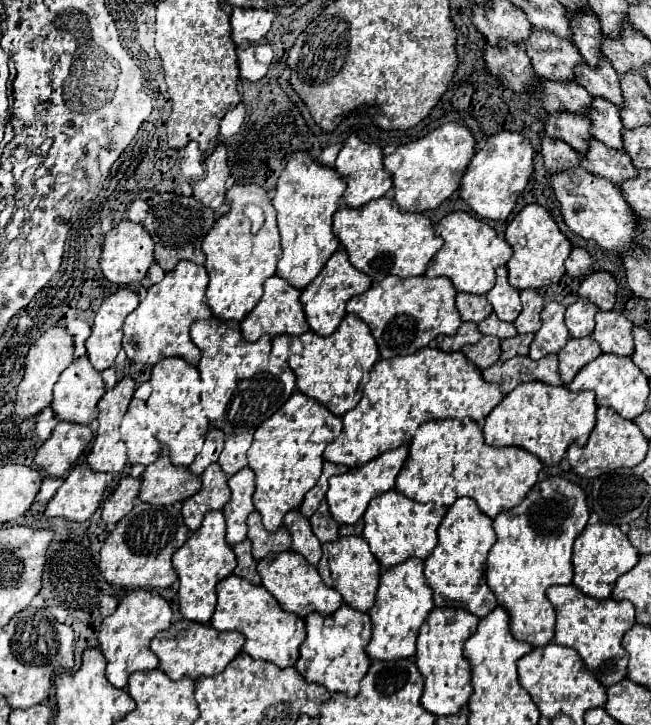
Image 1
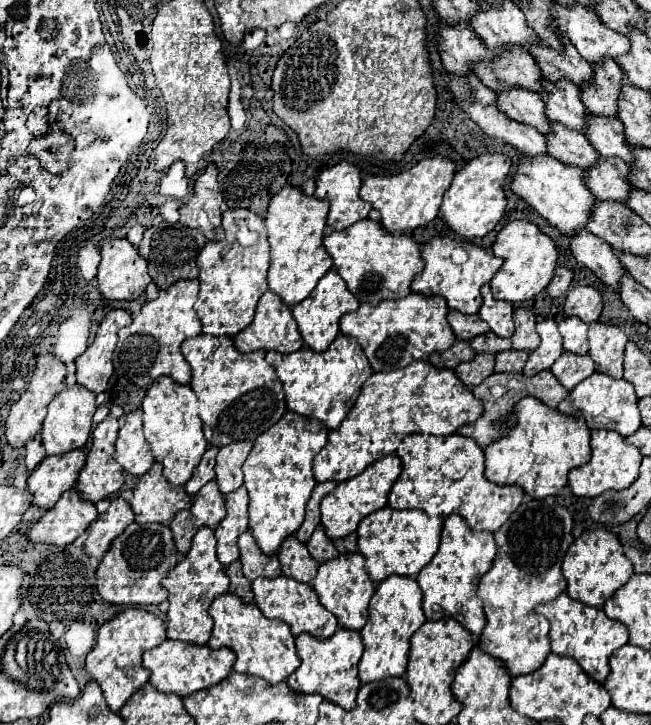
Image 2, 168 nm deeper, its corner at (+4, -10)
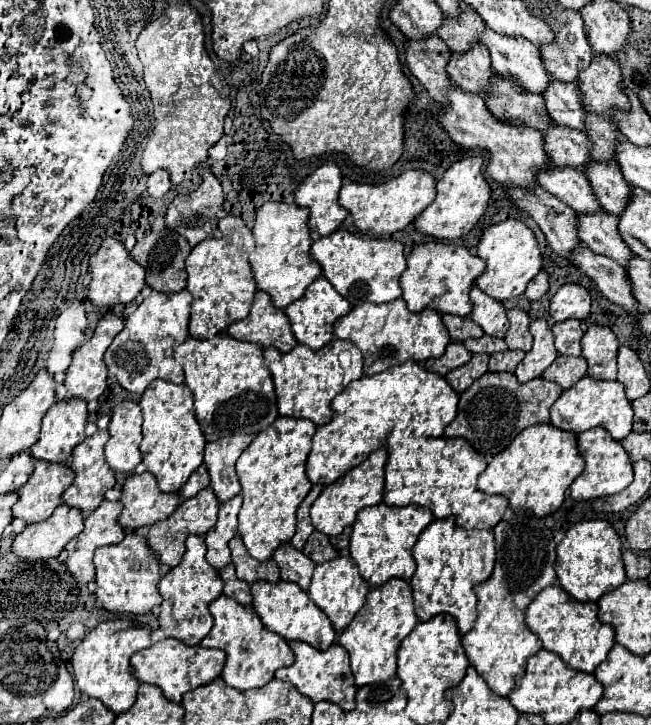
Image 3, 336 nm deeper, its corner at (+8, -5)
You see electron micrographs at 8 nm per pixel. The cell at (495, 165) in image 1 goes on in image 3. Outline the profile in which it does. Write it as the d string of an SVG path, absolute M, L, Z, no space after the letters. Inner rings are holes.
M466 157L456 161L444 177L436 185L436 199L424 209L424 213L416 219L416 229L420 233L438 237L438 239L458 239L462 235L468 235L470 229L478 223L478 219L484 215L488 203L490 203L490 185L486 183L482 175L484 157Z

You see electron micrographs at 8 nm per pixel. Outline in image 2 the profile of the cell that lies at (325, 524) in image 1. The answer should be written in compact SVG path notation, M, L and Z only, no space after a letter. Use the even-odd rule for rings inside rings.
M318 526L310 538L310 542L306 544L308 546L308 552L310 556L316 560L316 562L326 562L326 560L332 560L338 556L338 550L334 548L332 540L324 534L324 528Z

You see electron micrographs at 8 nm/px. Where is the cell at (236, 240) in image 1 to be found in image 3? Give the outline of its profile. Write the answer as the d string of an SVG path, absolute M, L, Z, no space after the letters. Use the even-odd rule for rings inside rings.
M226 215L220 221L218 221L218 229L222 237L200 241L186 259L186 271L188 271L186 289L194 297L188 331L190 331L190 337L194 339L214 337L220 331L226 331L230 323L248 317L252 299L258 291L256 279L252 275L252 267L248 263L248 257L256 245L252 231L236 215Z

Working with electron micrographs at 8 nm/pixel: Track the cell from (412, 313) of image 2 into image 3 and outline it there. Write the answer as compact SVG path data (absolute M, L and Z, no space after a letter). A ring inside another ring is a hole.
M394 299L388 303L362 303L354 307L350 313L340 317L334 323L334 335L338 339L352 341L364 355L364 375L376 375L390 367L402 365L408 359L424 361L430 357L442 357L450 337L442 319L436 311L424 309L422 313L410 313L406 309L406 301Z

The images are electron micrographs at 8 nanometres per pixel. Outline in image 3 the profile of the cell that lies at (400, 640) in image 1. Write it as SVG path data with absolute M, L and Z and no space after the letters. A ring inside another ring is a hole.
M390 579L386 585L372 587L364 607L356 613L354 621L342 631L338 643L348 651L352 675L358 687L382 683L396 677L396 651L400 641L416 627L418 617L412 605L412 589L408 581Z

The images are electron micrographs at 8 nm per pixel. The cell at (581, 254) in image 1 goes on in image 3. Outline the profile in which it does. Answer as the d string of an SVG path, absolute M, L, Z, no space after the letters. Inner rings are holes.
M540 271L540 273L530 281L530 285L528 285L528 289L526 289L526 297L528 297L530 301L536 301L536 299L540 299L540 297L548 291L548 287L550 287L550 275L548 275L546 271Z

